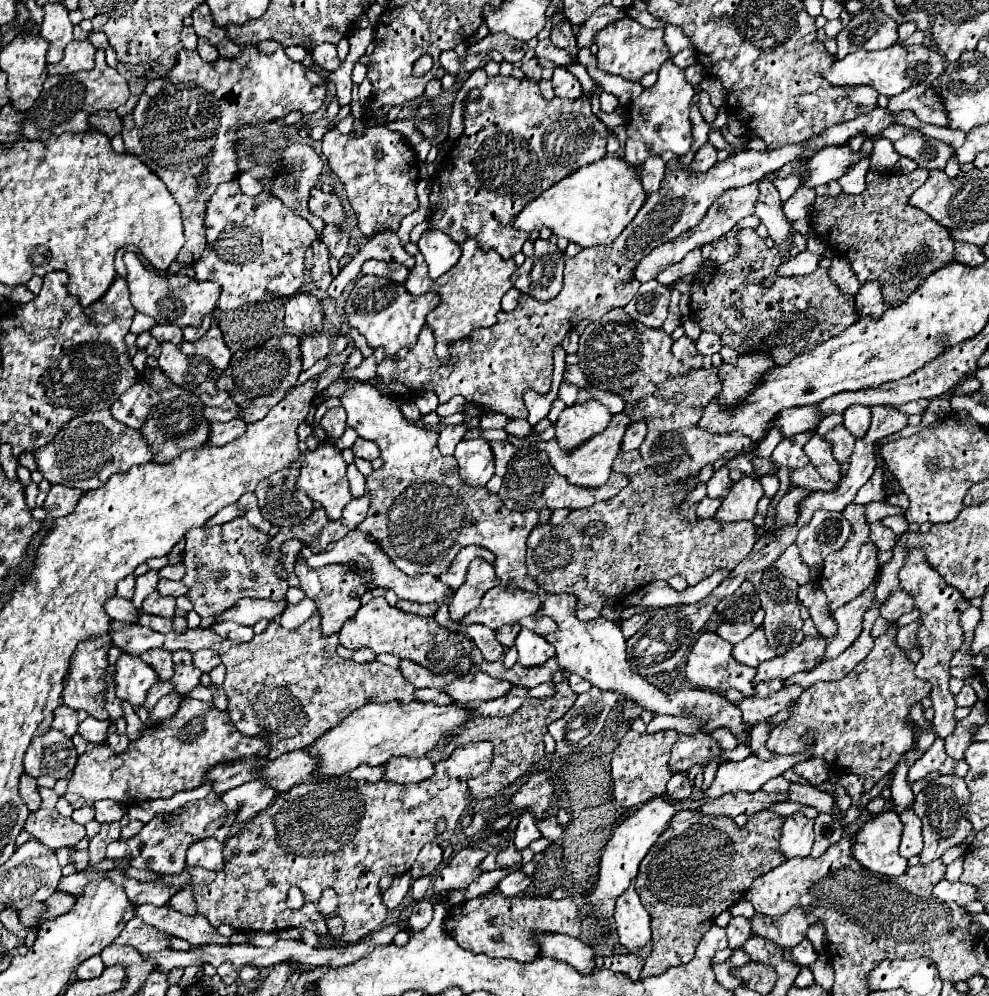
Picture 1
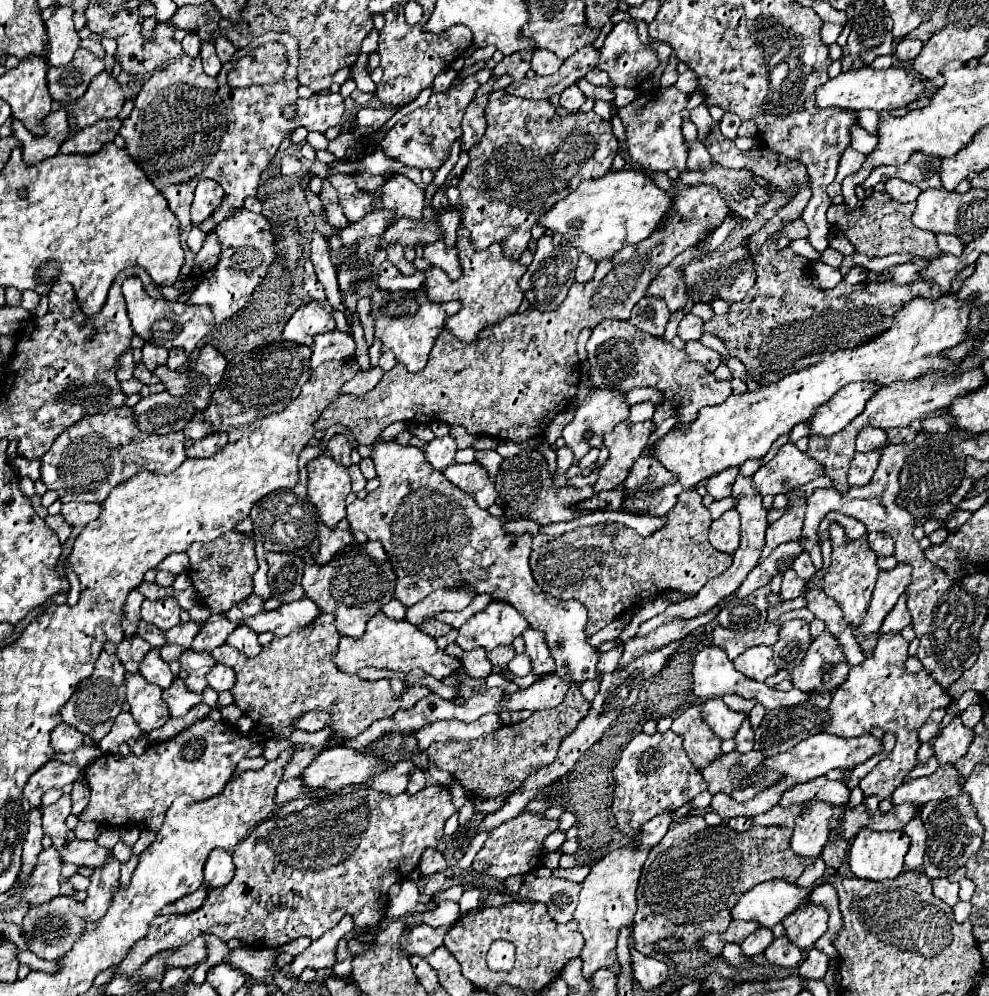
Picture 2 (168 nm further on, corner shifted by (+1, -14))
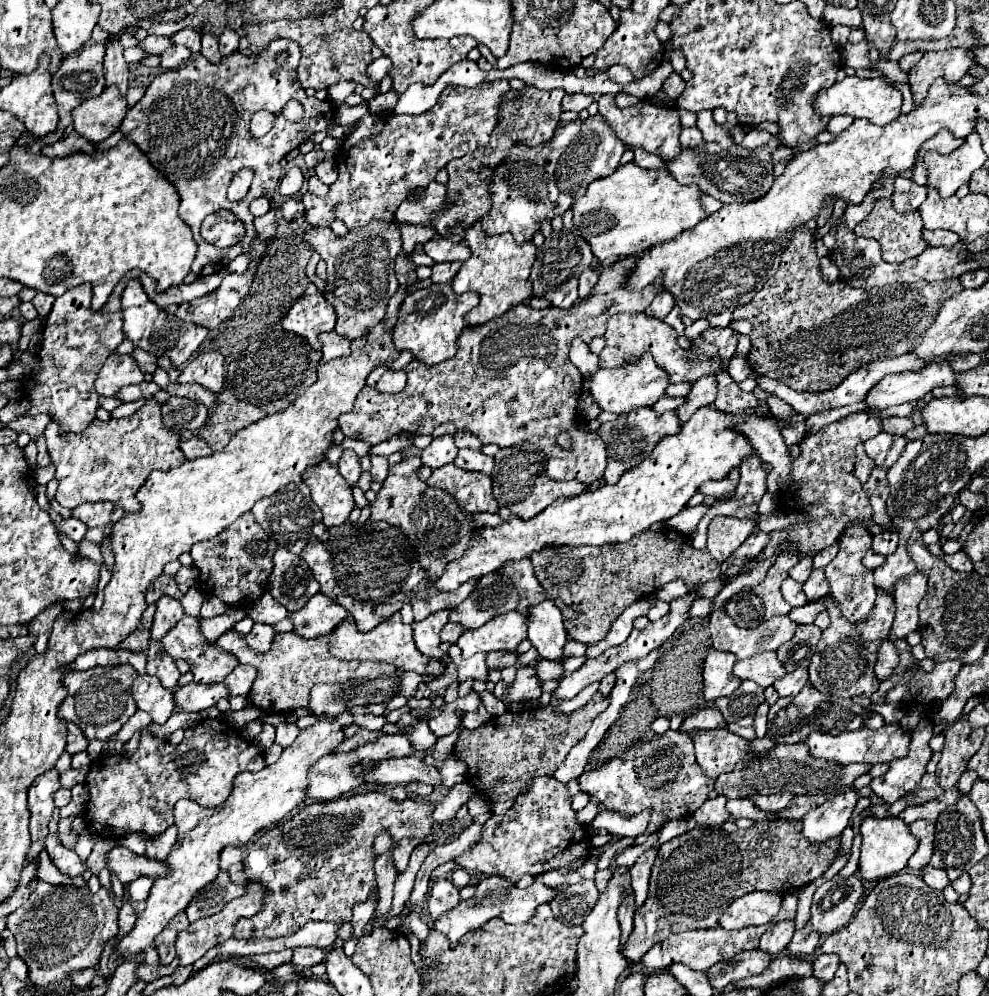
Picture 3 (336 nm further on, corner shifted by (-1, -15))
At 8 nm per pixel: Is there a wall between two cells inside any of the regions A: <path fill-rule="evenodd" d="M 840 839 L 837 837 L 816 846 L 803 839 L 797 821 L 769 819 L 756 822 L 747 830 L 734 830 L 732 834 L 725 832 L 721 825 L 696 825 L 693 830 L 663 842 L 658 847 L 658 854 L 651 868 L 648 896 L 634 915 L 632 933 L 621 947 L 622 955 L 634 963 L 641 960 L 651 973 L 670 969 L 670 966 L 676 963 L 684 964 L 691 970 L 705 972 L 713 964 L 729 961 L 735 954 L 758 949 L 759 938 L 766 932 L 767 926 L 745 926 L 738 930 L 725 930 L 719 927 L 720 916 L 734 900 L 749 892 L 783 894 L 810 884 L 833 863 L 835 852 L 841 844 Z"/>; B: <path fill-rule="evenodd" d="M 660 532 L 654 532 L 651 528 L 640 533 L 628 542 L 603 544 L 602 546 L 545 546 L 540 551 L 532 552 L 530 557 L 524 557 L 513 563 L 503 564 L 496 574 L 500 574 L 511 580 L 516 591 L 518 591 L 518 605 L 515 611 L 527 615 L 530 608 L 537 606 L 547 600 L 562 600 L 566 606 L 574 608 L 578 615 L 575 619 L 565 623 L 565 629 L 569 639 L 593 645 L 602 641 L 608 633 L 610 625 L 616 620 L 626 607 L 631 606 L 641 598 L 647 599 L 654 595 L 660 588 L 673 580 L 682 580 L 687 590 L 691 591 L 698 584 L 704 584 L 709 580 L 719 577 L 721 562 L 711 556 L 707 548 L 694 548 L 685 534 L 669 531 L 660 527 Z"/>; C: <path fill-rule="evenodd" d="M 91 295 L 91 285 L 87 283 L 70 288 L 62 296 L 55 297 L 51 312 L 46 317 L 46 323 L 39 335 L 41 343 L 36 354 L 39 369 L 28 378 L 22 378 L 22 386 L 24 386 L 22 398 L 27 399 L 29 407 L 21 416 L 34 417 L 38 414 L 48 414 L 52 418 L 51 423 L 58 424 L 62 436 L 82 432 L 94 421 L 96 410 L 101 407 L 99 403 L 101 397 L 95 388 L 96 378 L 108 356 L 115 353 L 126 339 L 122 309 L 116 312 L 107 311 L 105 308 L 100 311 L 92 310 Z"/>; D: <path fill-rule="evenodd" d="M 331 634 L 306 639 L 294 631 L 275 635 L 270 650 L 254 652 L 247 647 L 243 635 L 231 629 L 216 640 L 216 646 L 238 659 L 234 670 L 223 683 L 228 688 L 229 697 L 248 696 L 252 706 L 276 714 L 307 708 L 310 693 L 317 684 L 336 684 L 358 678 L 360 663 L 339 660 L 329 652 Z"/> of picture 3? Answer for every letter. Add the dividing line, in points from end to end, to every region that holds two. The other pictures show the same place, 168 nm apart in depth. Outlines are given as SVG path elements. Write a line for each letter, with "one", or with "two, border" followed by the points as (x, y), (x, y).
A: two, border (718, 927), (686, 929), (672, 933), (656, 942), (641, 959)
B: two, border (529, 557), (535, 577), (548, 599)
C: one
D: two, border (239, 664), (249, 664), (256, 670), (256, 675), (249, 687), (248, 695)

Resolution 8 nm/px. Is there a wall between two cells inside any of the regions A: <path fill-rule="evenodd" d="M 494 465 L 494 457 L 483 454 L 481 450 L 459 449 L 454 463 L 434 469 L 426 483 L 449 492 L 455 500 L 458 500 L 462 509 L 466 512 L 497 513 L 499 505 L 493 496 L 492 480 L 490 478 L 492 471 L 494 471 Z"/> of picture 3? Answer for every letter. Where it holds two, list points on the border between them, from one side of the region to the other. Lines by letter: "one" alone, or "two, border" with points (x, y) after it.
A: two, border (453, 464), (462, 469), (477, 470), (489, 475)

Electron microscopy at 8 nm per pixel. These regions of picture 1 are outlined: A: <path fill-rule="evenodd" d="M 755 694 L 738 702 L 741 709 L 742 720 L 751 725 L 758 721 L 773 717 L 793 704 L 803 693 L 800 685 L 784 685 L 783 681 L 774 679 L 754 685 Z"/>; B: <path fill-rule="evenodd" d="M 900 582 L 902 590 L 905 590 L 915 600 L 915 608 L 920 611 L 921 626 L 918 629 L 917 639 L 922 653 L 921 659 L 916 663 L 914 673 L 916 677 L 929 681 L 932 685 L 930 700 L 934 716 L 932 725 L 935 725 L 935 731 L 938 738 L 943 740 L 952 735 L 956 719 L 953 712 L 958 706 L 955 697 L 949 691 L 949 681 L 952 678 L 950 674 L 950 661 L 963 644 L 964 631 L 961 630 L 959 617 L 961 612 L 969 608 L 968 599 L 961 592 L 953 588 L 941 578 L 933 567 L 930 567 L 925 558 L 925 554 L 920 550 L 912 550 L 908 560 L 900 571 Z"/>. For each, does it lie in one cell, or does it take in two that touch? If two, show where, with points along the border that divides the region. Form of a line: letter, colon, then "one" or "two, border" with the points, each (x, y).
A: two, border (783, 683), (769, 696), (752, 697)
B: one

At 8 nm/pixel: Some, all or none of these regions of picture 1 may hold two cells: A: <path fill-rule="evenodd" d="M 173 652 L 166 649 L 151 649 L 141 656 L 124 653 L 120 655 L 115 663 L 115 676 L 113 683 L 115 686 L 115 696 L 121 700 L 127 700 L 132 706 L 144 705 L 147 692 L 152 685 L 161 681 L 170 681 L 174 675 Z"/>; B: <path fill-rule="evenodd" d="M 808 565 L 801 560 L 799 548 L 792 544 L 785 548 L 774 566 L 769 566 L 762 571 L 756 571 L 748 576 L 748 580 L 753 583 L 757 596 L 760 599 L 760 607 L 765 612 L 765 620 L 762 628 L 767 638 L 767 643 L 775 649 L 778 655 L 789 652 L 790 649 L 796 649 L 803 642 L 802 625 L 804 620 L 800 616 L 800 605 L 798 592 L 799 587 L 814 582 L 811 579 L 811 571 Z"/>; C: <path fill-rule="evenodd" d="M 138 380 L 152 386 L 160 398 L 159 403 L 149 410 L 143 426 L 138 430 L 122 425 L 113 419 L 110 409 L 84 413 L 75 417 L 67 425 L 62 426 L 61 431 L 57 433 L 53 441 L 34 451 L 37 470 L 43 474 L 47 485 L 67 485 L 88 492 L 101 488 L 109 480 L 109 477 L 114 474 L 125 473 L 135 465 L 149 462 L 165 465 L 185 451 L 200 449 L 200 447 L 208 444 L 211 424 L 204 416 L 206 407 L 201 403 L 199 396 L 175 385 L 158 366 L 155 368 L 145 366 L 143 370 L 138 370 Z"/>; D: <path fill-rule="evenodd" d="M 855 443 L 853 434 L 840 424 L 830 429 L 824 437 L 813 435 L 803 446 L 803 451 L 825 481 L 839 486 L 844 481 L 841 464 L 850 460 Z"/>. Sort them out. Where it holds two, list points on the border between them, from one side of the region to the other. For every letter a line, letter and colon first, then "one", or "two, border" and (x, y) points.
A: two, border (139, 657), (156, 672), (159, 680)
B: two, border (774, 566), (783, 576), (795, 580), (800, 585)
C: two, border (138, 430), (141, 438), (150, 448), (152, 461)
D: two, border (824, 436), (829, 442), (834, 458), (840, 464)

